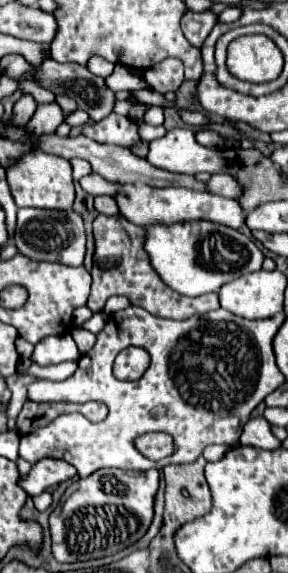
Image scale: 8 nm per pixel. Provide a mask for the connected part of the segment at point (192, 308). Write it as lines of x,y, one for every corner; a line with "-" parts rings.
99,214
93,222
93,234
95,234
95,258
93,258
93,284
91,284
91,294
87,306
93,312
101,312
107,298
121,294
131,300
131,304
145,306
149,312
161,318
171,318
171,320
185,320
195,314
205,314
209,310
217,310
217,294
207,294
207,296
197,296
197,298
187,298
175,294
163,280
155,274
155,270
149,266
147,252
143,250
143,238
145,238
145,228
139,228
123,216
103,216

